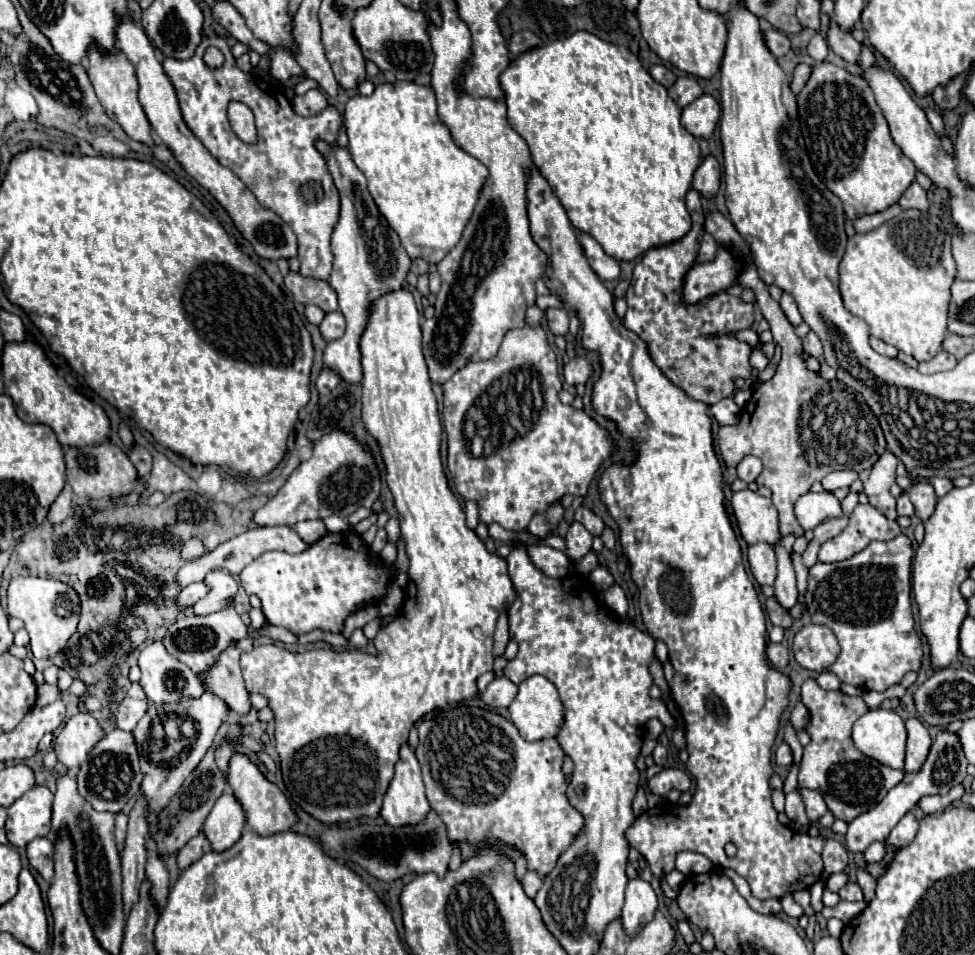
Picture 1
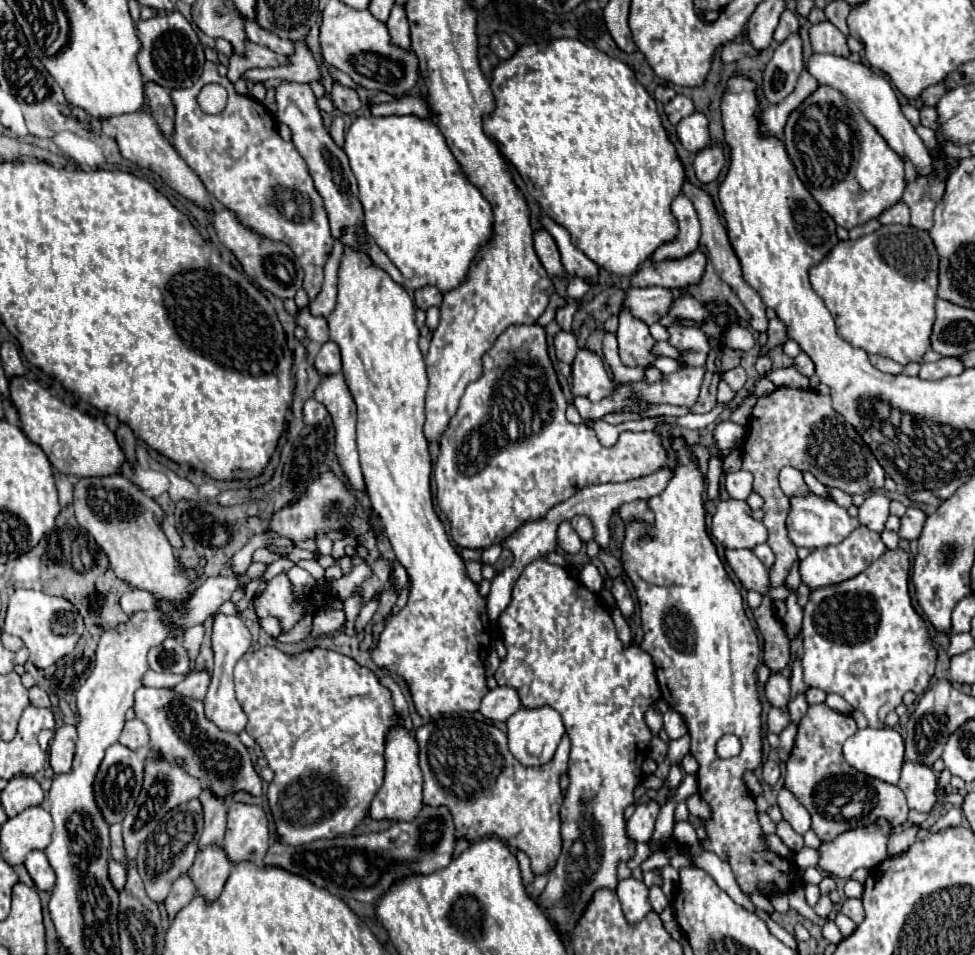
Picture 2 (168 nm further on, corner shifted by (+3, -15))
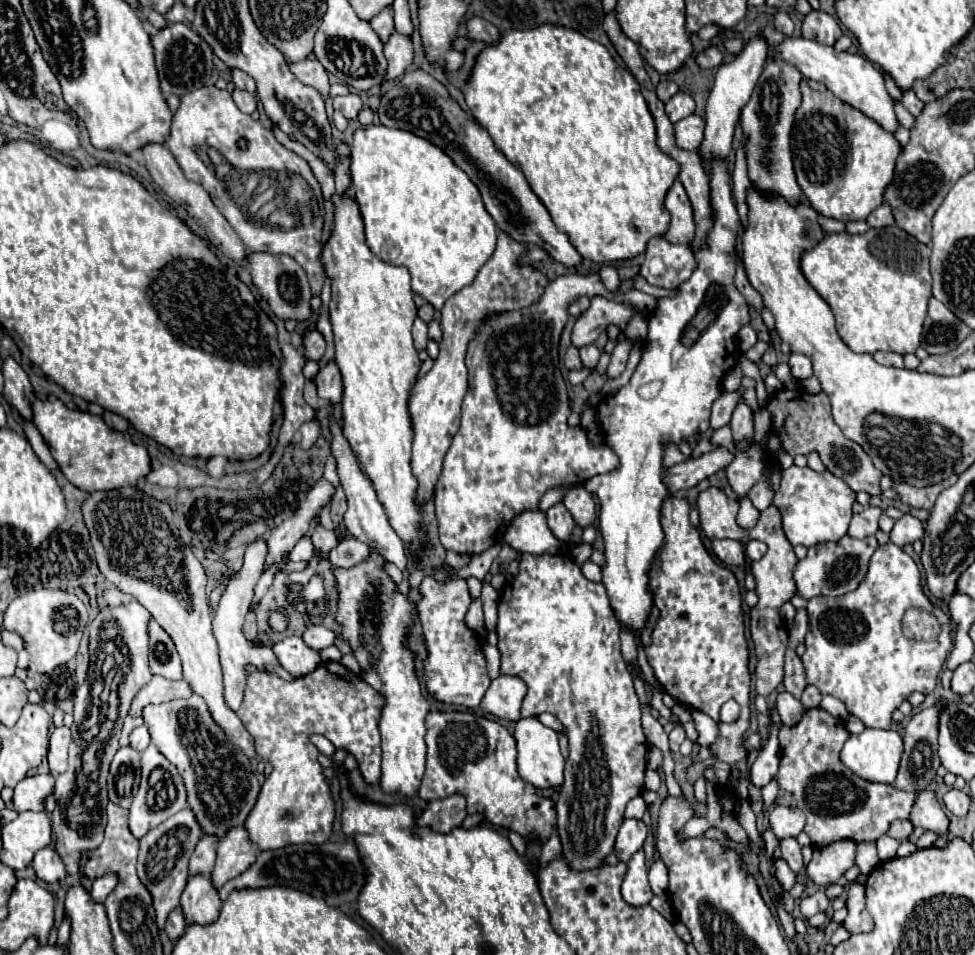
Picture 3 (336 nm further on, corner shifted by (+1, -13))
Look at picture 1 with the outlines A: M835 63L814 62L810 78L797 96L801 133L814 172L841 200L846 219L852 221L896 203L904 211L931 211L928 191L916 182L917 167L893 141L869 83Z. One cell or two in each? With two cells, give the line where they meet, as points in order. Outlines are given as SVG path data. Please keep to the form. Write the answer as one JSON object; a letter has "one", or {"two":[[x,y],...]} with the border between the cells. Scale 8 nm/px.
{"A":{"two":[[915,181],[904,190],[897,200],[898,202]]}}

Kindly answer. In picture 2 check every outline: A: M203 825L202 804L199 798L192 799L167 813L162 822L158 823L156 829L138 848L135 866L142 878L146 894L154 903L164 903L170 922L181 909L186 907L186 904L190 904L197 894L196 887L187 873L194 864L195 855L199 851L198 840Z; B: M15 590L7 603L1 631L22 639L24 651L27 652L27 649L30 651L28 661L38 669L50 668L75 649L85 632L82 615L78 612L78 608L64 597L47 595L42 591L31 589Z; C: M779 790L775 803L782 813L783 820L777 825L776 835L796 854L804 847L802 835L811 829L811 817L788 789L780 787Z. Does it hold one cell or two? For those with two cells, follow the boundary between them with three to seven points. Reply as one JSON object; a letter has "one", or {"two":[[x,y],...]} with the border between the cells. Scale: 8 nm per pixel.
{"A":{"two":[[186,875],[182,874],[171,885],[163,902]]},"B":"one","C":{"two":[[782,820],[785,820],[801,835]]}}

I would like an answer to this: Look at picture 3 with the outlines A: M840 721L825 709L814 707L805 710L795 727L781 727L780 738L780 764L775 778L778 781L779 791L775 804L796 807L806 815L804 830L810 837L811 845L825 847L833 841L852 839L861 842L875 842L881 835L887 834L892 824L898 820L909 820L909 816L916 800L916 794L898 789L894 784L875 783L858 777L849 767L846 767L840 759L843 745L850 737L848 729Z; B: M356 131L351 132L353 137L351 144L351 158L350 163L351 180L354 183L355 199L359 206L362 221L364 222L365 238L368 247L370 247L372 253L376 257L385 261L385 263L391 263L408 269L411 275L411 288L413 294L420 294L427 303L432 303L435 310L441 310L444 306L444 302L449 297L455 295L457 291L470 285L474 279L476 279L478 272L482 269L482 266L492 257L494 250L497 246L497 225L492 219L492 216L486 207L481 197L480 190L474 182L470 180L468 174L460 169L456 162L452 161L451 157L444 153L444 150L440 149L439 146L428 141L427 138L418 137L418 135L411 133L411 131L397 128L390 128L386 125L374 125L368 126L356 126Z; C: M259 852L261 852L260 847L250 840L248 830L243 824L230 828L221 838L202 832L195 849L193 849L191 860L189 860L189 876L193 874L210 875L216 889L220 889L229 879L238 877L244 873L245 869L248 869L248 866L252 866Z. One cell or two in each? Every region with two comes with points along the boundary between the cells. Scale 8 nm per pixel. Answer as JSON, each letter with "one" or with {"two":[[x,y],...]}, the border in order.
{"A":"one","B":"one","C":{"two":[[219,838],[216,845],[216,858],[210,874]]}}

